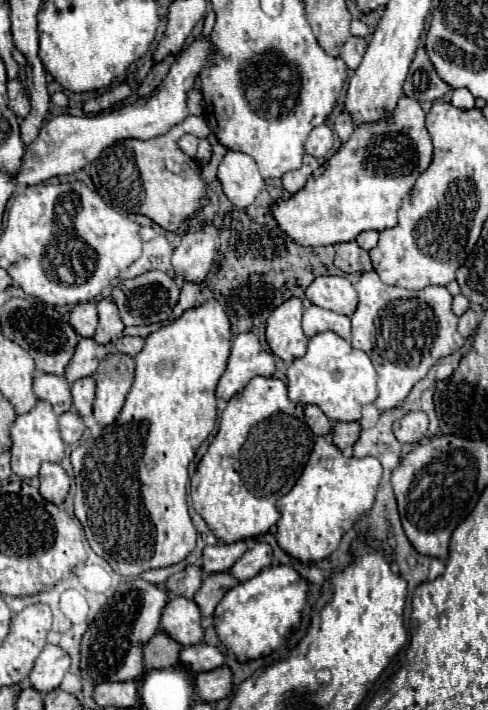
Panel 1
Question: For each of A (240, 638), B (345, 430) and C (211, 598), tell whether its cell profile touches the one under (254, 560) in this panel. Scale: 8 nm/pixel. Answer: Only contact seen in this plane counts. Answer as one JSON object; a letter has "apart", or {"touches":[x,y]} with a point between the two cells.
{"A":{"touches":[255,574]},"B":"apart","C":{"touches":[233,576]}}

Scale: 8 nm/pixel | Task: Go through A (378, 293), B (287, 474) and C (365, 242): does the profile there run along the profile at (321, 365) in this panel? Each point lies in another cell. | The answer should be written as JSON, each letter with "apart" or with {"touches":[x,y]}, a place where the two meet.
{"A":{"touches":[372,364]},"B":{"touches":[290,399]},"C":"apart"}

